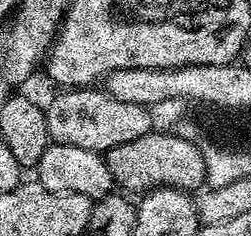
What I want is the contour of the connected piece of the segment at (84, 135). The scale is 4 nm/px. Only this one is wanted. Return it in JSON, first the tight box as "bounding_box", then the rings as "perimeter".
{"bounding_box":[44,87,154,155],"perimeter":[[[78,87],[57,91],[44,106],[50,142],[67,147],[84,147],[104,155],[111,147],[131,143],[139,135],[147,135],[154,128],[153,117],[148,108],[139,103],[125,103],[115,99],[99,87]]]}

